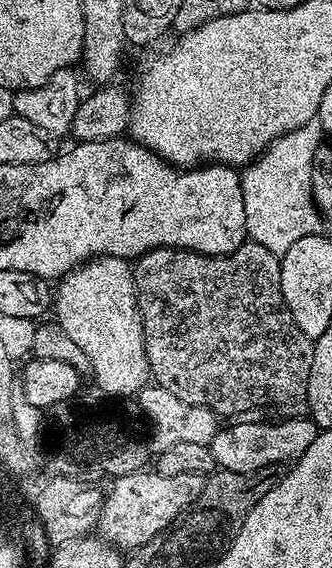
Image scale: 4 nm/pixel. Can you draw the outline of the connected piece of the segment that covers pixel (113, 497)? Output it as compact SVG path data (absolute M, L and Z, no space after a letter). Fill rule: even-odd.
M143 471L117 477L111 485L103 496L96 529L101 539L116 549L133 551L154 538L176 515L196 501L205 478L191 474L161 476L156 471Z

